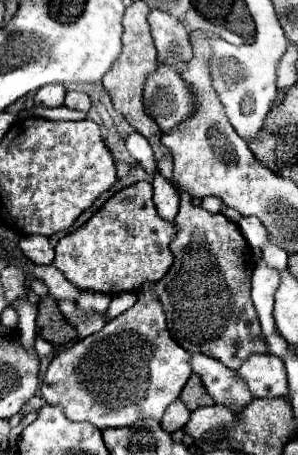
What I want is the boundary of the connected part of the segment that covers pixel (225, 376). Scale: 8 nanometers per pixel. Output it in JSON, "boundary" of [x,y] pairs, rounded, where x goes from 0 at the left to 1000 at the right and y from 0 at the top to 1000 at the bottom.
{"boundary":[[[644,776],[638,802],[651,820],[678,829],[678,842],[698,868],[718,877],[718,886],[765,890],[799,903],[805,895],[832,890],[852,877],[826,842],[812,842],[812,833],[799,833],[785,815],[752,807],[738,793],[691,785],[678,776]]]}

